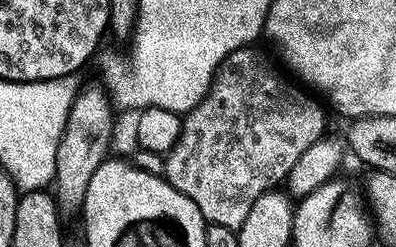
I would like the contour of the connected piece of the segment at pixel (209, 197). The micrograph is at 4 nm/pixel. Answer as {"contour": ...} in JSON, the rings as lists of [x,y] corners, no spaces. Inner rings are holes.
{"contour":[[[256,49],[236,50],[226,56],[224,65],[212,79],[208,95],[183,115],[178,140],[164,158],[163,177],[175,190],[182,192],[182,196],[198,204],[198,212],[202,212],[205,223],[235,231],[239,230],[242,220],[246,220],[254,200],[266,191],[279,187],[287,179],[290,168],[298,164],[298,156],[302,156],[310,144],[326,134],[325,107],[320,107],[315,102],[317,99],[295,81],[287,82],[272,67],[271,60]]]}

